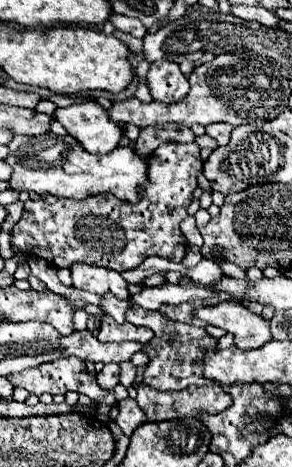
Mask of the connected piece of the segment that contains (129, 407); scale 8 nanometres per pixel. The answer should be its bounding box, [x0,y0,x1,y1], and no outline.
[115,398,147,436]

